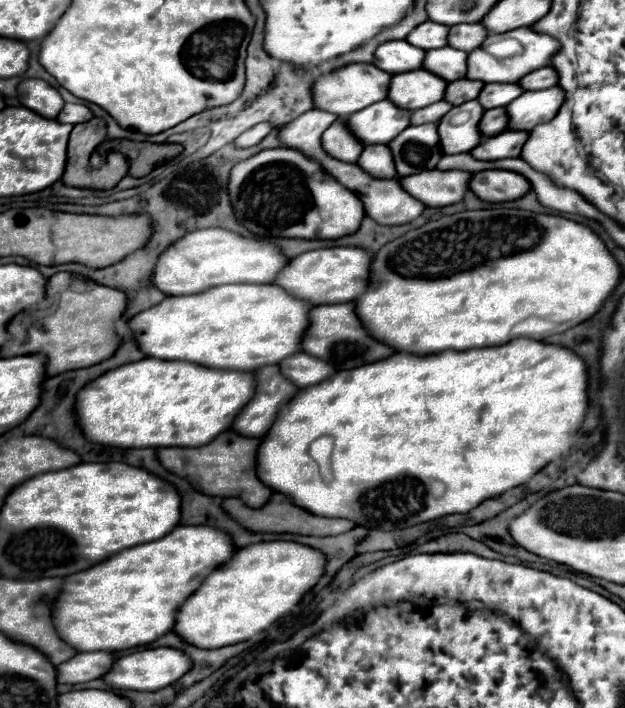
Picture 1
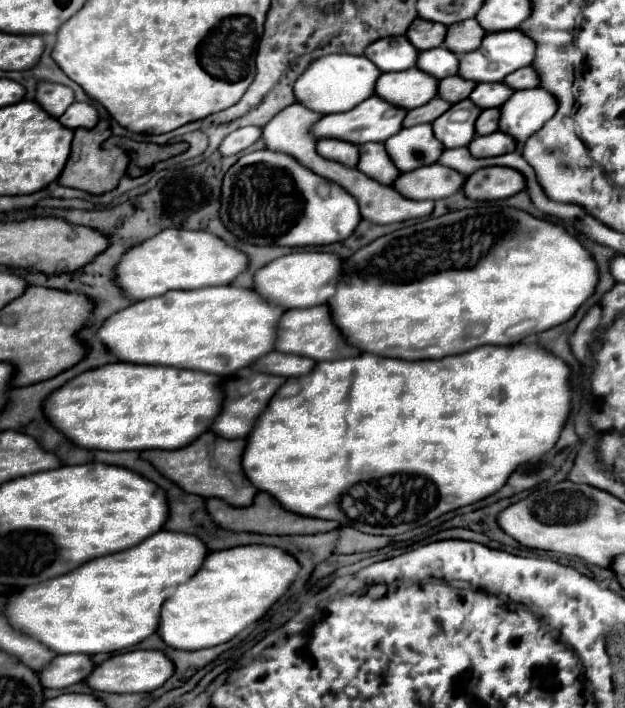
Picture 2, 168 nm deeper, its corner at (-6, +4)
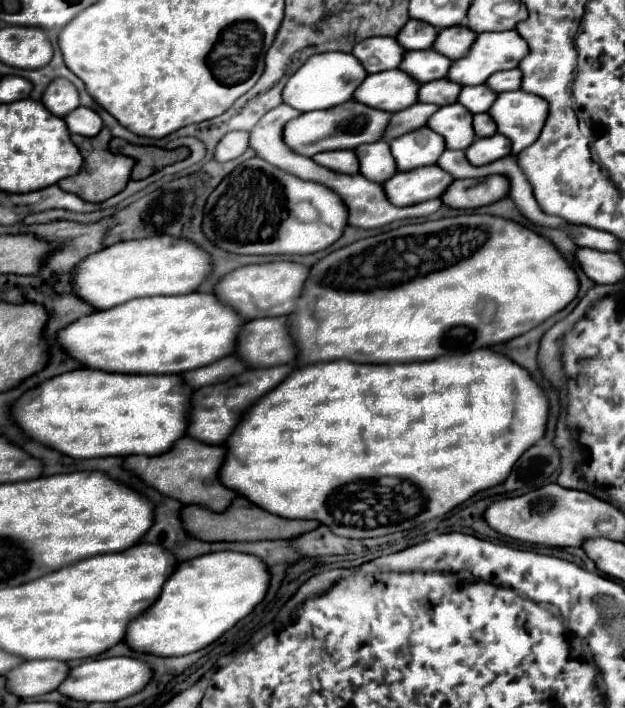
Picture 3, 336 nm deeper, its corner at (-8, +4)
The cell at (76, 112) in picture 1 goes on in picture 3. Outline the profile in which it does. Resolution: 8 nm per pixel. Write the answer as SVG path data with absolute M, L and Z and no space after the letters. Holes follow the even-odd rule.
M78 106L68 116L64 116L64 122L72 134L82 134L88 138L96 136L104 126L102 118L94 110L84 108L84 106Z

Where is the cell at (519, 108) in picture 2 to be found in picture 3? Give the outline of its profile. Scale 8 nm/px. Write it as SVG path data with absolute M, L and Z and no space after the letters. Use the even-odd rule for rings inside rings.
M524 90L502 92L488 114L496 120L498 134L508 136L512 142L512 152L518 154L540 134L540 128L548 118L548 102Z

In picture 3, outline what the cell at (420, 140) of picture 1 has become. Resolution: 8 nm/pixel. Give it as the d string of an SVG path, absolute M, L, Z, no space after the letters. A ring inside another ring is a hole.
M424 126L424 128L418 128L416 132L408 132L392 140L390 150L398 170L406 172L420 166L436 164L440 154L446 150L446 144L436 132Z

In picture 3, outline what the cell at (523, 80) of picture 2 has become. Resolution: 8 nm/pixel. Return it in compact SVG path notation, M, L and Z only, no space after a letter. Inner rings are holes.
M504 70L504 72L496 72L492 74L486 84L494 90L494 92L508 92L508 90L518 90L520 88L520 80L522 80L522 72L516 70Z

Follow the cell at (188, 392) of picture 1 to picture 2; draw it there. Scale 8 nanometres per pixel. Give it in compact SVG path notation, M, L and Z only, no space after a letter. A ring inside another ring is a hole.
M114 362L100 368L82 372L80 376L68 380L64 386L54 390L44 400L46 420L60 430L72 444L88 450L176 450L190 444L196 436L204 434L218 408L222 406L220 376L204 374L198 370L178 370L168 366L146 366L146 364L126 364Z

